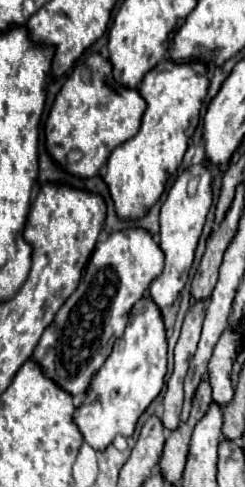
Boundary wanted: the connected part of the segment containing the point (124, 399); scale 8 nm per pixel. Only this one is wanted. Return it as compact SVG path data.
M139 299L129 313L129 323L113 345L111 355L101 365L91 381L89 393L77 407L75 423L83 433L83 439L93 449L105 449L115 435L133 435L137 419L151 405L151 401L161 393L167 373L167 339L161 309L149 299Z

